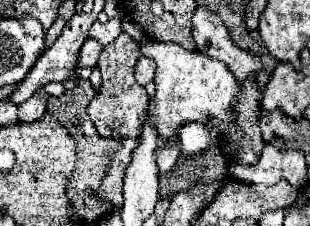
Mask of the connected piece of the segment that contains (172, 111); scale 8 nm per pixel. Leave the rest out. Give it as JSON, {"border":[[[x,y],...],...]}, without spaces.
{"border":[[[146,40],[140,48],[143,56],[152,58],[156,63],[154,84],[156,96],[150,100],[150,118],[154,118],[158,126],[158,134],[164,142],[176,142],[176,130],[186,122],[208,122],[212,120],[212,128],[216,132],[228,130],[234,124],[232,104],[236,102],[238,80],[222,62],[214,62],[196,50],[184,50],[174,42],[156,42]]]}

